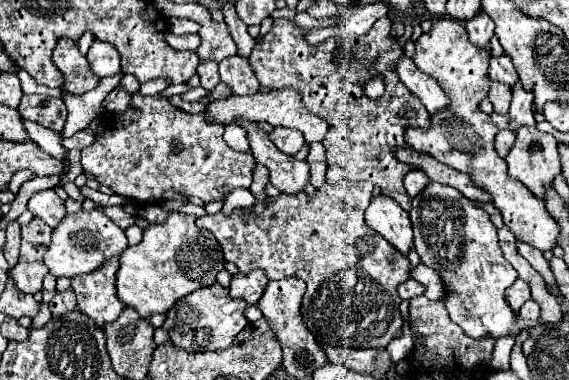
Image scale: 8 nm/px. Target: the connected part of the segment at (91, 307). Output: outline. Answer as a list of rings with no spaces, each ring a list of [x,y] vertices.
[[[118,257],[110,259],[102,269],[88,275],[78,275],[72,279],[72,289],[76,293],[76,309],[88,315],[98,329],[104,329],[106,323],[118,319],[124,311],[124,305],[116,297],[116,271]]]

